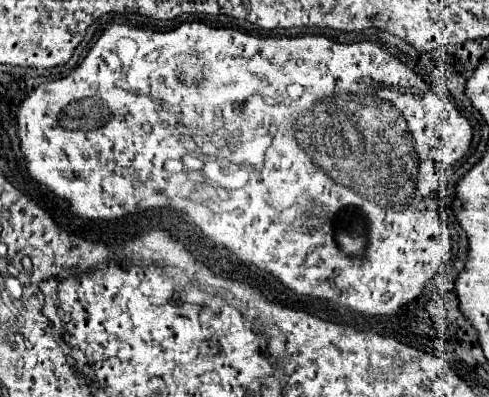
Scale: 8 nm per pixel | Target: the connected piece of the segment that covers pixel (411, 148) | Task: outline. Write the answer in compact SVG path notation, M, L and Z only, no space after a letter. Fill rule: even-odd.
M185 22L171 32L153 32L129 24L107 26L101 38L89 50L87 58L81 62L81 66L77 66L63 80L45 82L37 90L33 90L31 96L27 96L19 106L17 118L21 150L25 154L31 178L47 186L57 196L69 200L73 214L89 220L115 220L147 208L169 206L181 210L215 244L231 250L241 262L255 264L271 272L295 294L325 298L369 316L392 315L399 310L399 306L413 302L423 292L425 284L447 262L451 238L439 222L439 216L427 216L431 210L403 210L407 208L409 198L413 198L419 164L425 160L433 160L435 164L455 164L467 154L473 138L473 128L469 120L461 114L452 100L431 94L427 84L411 68L407 68L403 62L399 62L387 50L371 41L344 44L313 34L299 38L259 38L231 28L211 28L203 22ZM147 124L151 124L151 134L149 130L145 130ZM271 124L277 126L275 132L271 132Z

